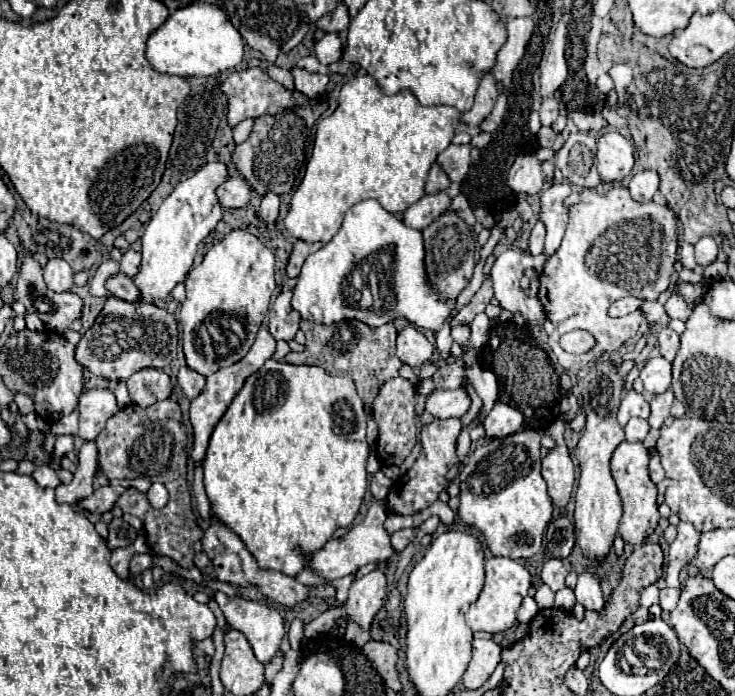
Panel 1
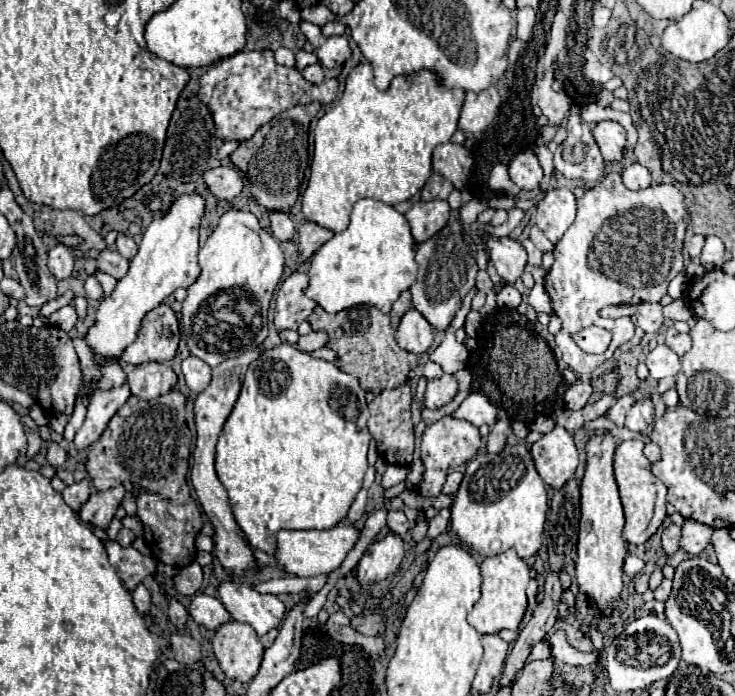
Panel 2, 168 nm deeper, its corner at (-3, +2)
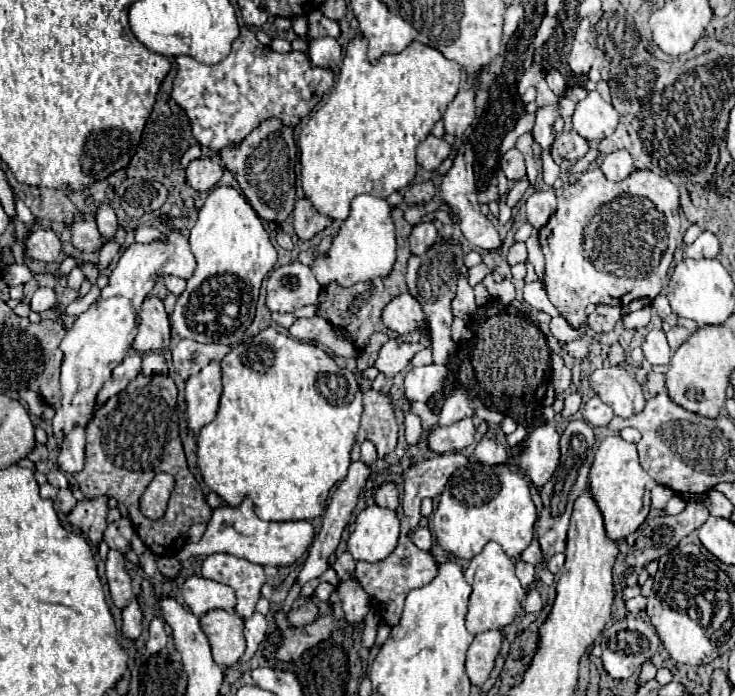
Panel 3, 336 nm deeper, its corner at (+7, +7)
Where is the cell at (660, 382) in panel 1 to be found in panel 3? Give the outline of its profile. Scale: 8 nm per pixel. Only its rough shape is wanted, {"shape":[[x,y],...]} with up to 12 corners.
{"shape":[[662,329],[646,335],[642,349],[650,365],[668,365],[672,351]]}

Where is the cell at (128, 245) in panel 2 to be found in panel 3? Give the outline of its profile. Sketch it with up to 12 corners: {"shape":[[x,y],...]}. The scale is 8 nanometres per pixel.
{"shape":[[110,203],[96,211],[98,231],[104,239],[114,239],[118,219]]}

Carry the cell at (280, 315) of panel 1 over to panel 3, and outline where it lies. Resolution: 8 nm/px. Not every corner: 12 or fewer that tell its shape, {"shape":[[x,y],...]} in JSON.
{"shape":[[300,261],[276,267],[266,287],[270,311],[294,313],[322,291]]}

